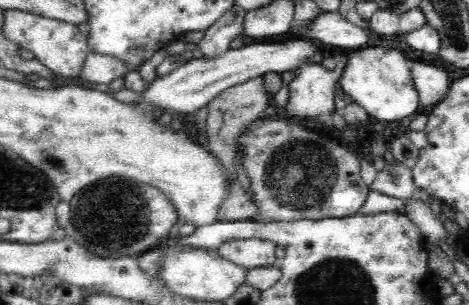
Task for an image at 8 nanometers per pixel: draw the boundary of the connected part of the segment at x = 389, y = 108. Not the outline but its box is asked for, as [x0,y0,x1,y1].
[338,46,419,126]

